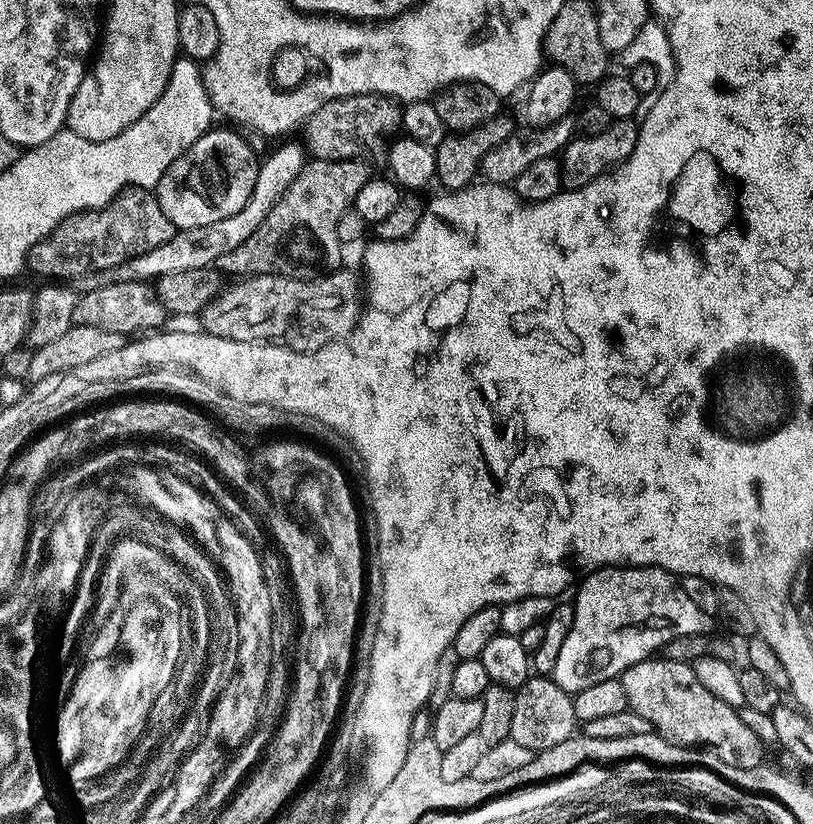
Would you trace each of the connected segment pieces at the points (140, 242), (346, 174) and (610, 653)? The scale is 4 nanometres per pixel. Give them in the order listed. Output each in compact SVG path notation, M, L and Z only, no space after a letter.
M123 188L105 208L75 212L28 251L26 261L40 276L52 276L53 281L68 282L71 276L87 278L97 272L118 266L138 254L170 242L178 229L166 218L155 191L150 188Z
M352 158L309 159L298 178L290 182L282 198L274 202L262 226L258 226L258 230L254 230L242 246L219 256L215 267L229 272L232 278L271 275L299 277L301 274L324 274L339 269L342 245L336 233L338 218L342 218L342 214L355 205L358 190L362 190L362 186L366 186L366 182L374 176L366 161L348 159Z
M597 568L579 581L575 592L574 622L570 626L570 634L566 634L566 642L562 642L562 650L558 654L558 662L554 662L551 675L551 679L569 694L586 690L586 686L595 686L598 682L619 678L627 668L649 659L671 639L712 632L714 616L703 613L701 607L681 588L681 581L664 568Z

